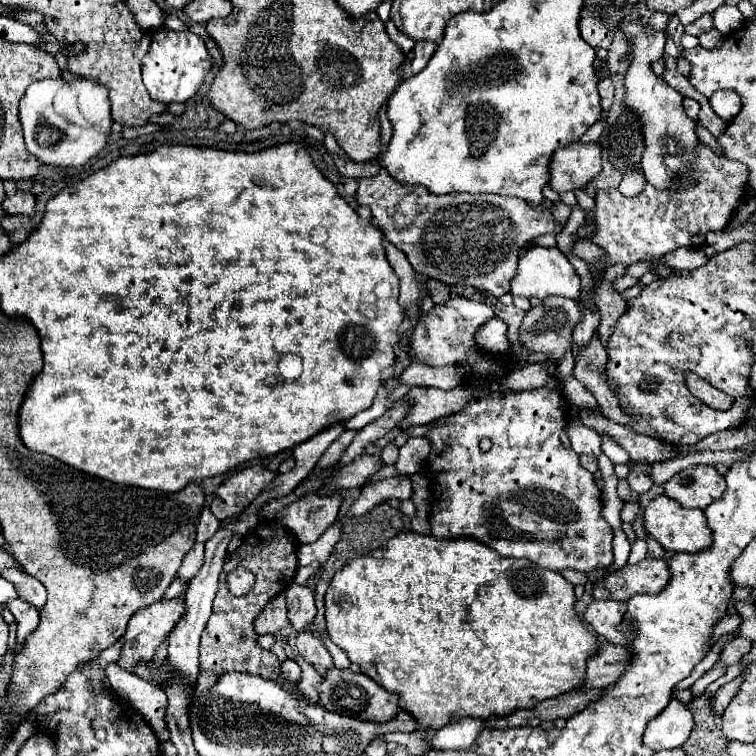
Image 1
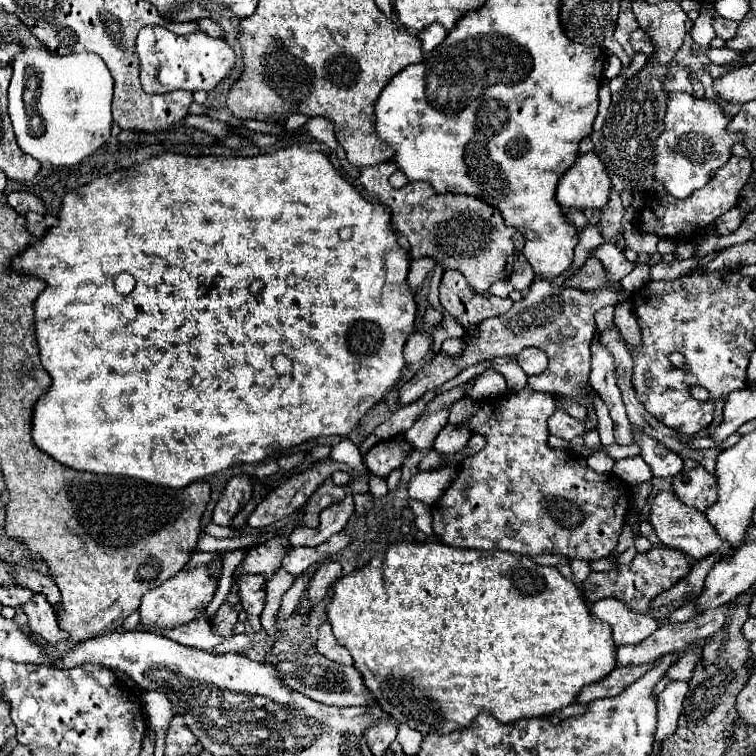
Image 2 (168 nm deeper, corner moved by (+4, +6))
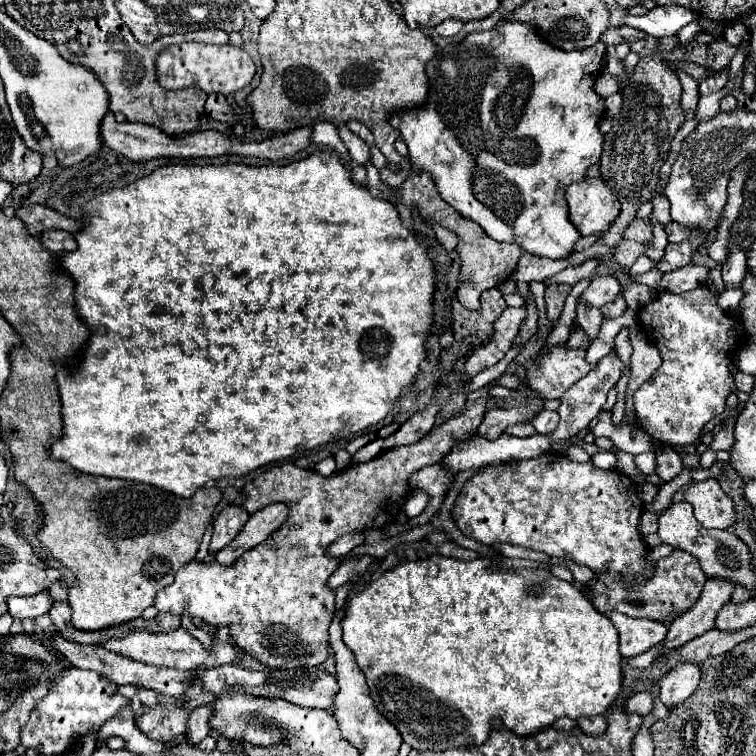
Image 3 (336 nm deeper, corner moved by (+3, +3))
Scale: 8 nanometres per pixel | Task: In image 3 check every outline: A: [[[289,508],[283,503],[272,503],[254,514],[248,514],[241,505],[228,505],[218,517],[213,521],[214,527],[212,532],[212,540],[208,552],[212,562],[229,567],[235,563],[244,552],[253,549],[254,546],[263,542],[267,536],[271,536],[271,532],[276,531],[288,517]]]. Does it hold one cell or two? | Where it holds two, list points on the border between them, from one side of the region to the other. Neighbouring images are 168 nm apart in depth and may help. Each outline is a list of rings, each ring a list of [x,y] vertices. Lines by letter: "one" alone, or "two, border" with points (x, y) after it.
A: two, border (250, 515), (239, 532), (211, 557)

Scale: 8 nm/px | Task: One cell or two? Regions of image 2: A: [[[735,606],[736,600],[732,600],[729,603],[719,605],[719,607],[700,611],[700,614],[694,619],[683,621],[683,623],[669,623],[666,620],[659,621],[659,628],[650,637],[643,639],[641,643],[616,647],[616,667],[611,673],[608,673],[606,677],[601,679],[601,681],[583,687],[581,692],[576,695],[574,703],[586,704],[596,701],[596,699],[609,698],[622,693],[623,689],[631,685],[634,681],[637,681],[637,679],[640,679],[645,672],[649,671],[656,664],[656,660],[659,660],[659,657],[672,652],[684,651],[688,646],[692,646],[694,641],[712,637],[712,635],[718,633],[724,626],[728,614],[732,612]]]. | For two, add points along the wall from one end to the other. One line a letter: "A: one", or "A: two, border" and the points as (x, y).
A: two, border (655, 661), (647, 661), (642, 664), (617, 664)

